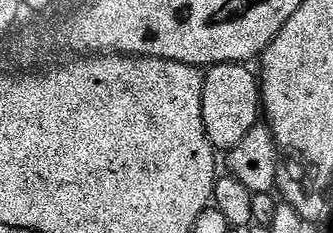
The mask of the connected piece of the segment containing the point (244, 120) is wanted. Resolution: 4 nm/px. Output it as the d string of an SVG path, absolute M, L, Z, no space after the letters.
M226 62L212 66L206 71L203 80L203 119L205 132L216 151L229 152L253 127L261 122L261 82L251 71L252 67L238 62Z

